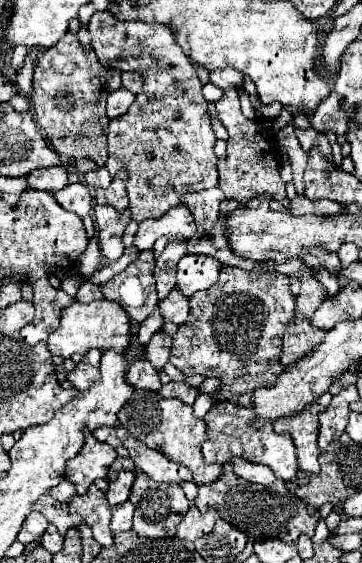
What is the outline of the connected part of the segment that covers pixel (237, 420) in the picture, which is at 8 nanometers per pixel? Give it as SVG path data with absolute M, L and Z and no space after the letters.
M230 400L216 402L204 416L204 420L208 424L208 440L202 444L204 460L224 464L230 458L240 456L248 462L258 462L258 464L270 466L272 472L276 474L276 478L280 478L284 482L296 482L298 463L294 442L286 434L276 434L270 422L266 422L262 428L254 428L252 414L256 414L254 408L244 408Z

